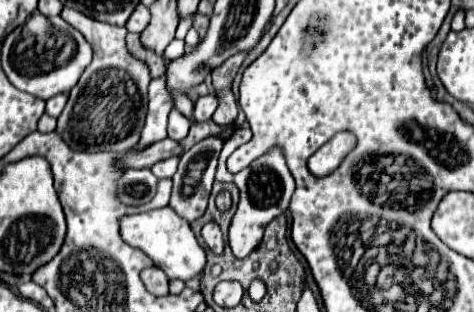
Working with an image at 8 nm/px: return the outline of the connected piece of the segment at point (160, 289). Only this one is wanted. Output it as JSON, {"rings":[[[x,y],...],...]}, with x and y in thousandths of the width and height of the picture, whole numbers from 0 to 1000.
{"rings":[[[331,853],[302,865],[297,897],[319,942],[357,942],[357,891]]]}

